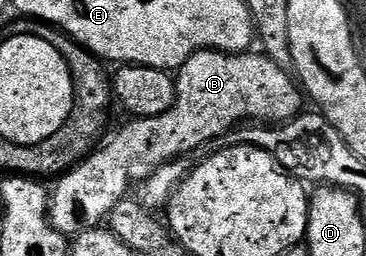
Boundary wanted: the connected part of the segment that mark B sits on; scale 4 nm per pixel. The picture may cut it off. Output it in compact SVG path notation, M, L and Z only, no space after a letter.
M197 50L176 71L176 100L168 112L130 120L55 181L58 183L54 190L52 186L48 198L48 213L54 229L67 236L77 236L83 230L101 227L109 219L112 208L131 193L130 185L141 183L156 168L185 159L185 154L200 149L213 138L221 139L239 124L289 122L303 113L304 94L291 71L267 58L265 53L254 53Z

